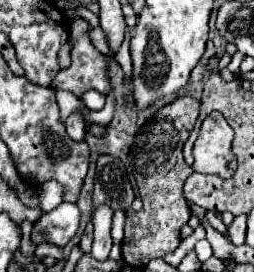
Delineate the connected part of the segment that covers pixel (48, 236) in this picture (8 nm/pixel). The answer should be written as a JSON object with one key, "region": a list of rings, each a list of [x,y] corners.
{"region":[[[61,203],[53,211],[41,213],[31,231],[31,243],[35,245],[35,231],[43,237],[43,241],[63,247],[79,227],[79,209],[73,203]]]}

